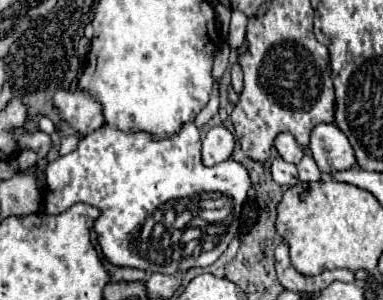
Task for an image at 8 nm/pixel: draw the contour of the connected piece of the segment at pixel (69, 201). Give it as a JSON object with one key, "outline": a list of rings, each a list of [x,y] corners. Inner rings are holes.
{"outline":[[[192,122],[184,124],[184,128],[176,132],[176,136],[170,136],[168,140],[160,142],[152,140],[150,136],[144,136],[144,132],[132,132],[124,136],[124,132],[116,132],[116,128],[108,128],[104,124],[92,134],[80,138],[78,148],[74,152],[60,156],[48,164],[48,192],[44,198],[44,212],[56,216],[78,202],[98,208],[100,216],[94,220],[94,232],[98,234],[98,244],[104,258],[114,266],[140,268],[146,272],[176,272],[196,266],[210,266],[220,258],[220,254],[228,248],[230,240],[238,232],[240,210],[250,190],[250,182],[246,168],[232,158],[218,166],[206,168],[200,162],[200,144],[200,130]],[[202,192],[220,192],[228,200],[232,200],[234,220],[228,228],[218,228],[214,232],[202,230],[202,236],[194,244],[192,256],[186,256],[178,264],[168,268],[144,260],[138,252],[130,248],[136,228],[140,228],[146,216],[154,214],[158,206],[166,204],[168,200],[192,198]]]}

